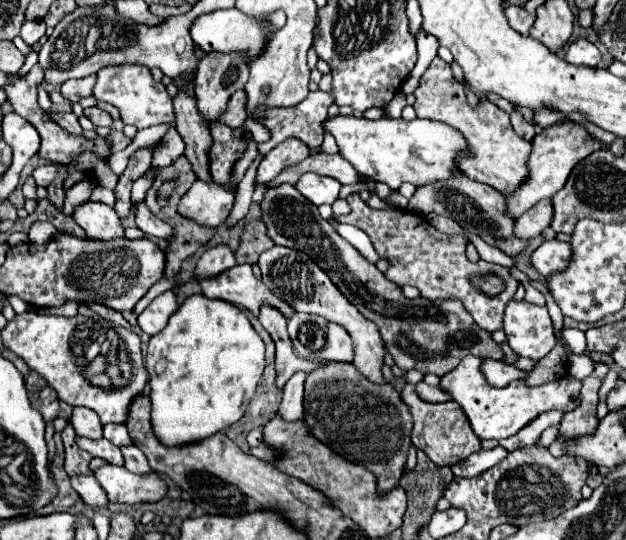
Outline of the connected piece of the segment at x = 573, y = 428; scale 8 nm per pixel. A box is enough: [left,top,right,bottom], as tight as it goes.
[561,362,609,440]

